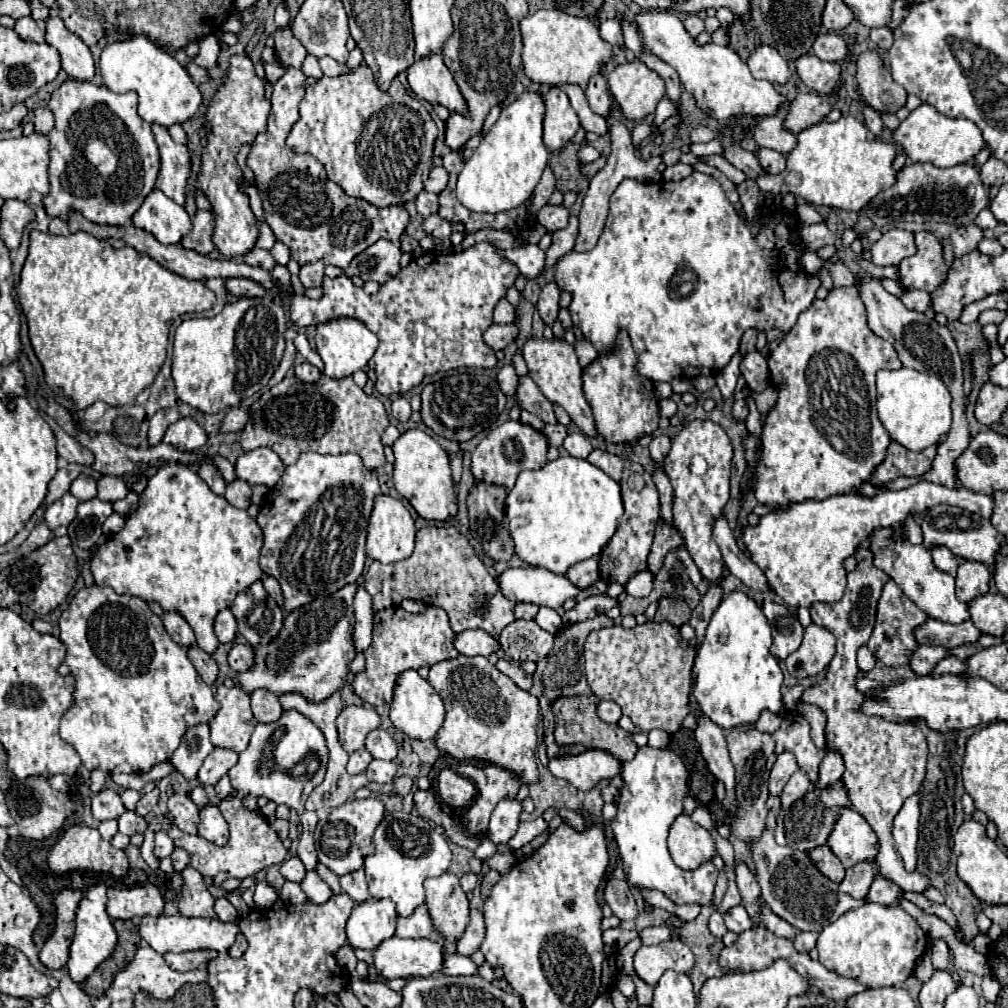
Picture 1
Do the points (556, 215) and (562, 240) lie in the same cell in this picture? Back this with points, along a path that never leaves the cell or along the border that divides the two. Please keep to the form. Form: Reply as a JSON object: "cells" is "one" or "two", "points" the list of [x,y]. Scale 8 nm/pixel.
{"cells":"two","points":[[552,233],[555,233],[557,230],[567,228],[570,216]]}

